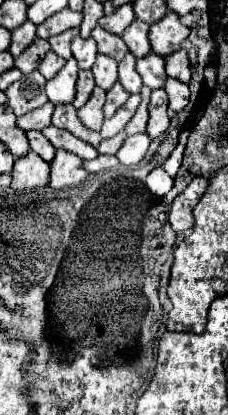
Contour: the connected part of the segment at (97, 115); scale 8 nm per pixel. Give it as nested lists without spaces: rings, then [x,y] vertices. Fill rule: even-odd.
[[[95,87],[91,93],[91,99],[77,109],[77,117],[81,119],[81,123],[93,131],[101,131],[103,125],[103,103],[105,103],[105,91]]]

